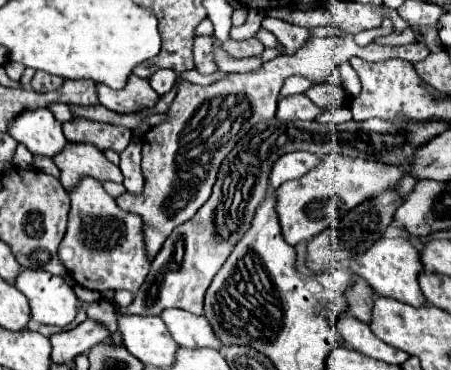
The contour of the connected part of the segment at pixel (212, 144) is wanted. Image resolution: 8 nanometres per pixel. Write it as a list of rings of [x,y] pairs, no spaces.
[[[312,37],[296,55],[280,55],[252,73],[230,73],[208,87],[180,79],[176,97],[166,111],[166,119],[160,125],[152,127],[142,141],[144,193],[140,197],[124,193],[116,199],[116,203],[124,211],[142,217],[144,247],[148,259],[154,259],[158,255],[174,227],[186,223],[208,201],[220,163],[242,139],[242,135],[248,133],[248,129],[260,119],[274,117],[278,103],[276,97],[284,79],[288,79],[290,75],[304,75],[308,79],[314,79],[314,83],[324,83],[330,69],[340,67],[340,63],[348,61],[350,57],[360,57],[366,61],[386,61],[396,57],[416,63],[428,55],[430,49],[418,41],[402,47],[382,47],[376,43],[358,47],[350,37]]]

